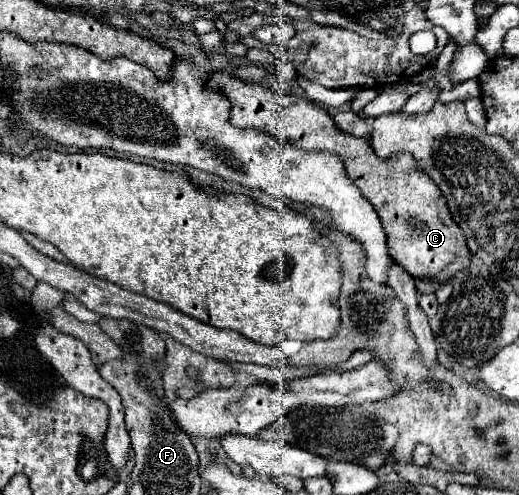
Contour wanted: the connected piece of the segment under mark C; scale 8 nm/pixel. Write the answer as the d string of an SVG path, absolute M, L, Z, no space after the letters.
M409 153L379 161L343 161L347 177L361 189L363 197L375 207L387 233L389 253L415 279L447 281L471 263L463 231L449 217L445 197L439 187L417 169Z

